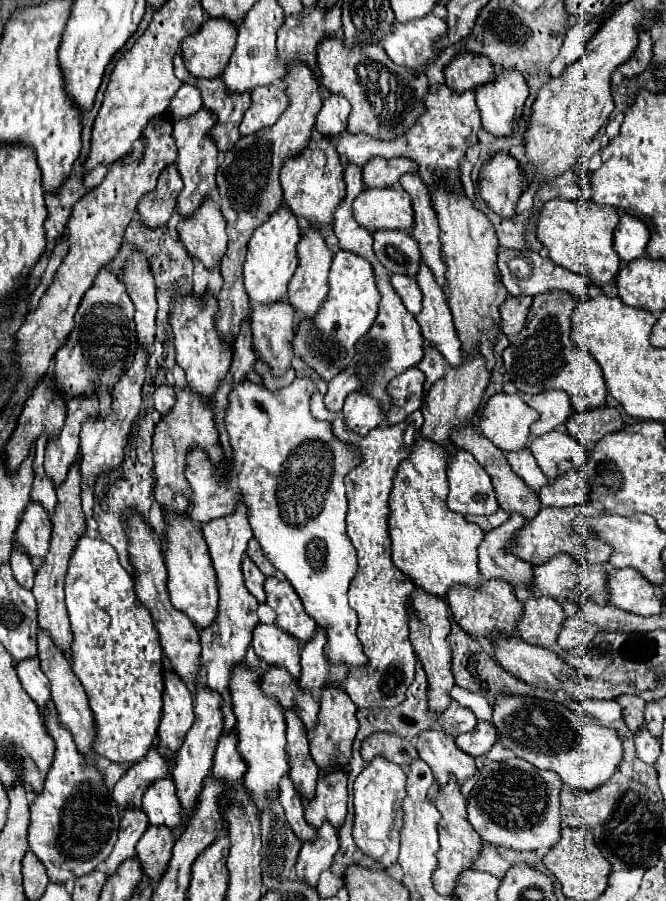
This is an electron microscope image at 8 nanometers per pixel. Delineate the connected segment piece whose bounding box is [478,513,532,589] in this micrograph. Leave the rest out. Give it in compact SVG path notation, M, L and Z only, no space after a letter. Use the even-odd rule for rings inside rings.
M510 513L510 519L502 523L502 527L484 533L482 543L478 545L478 569L484 579L500 579L516 589L528 589L532 581L532 565L502 551L512 543L514 533L524 523L526 519L522 515Z

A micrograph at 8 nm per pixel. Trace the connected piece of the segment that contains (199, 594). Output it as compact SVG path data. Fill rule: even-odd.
M164 513L166 525L166 547L164 563L168 569L168 593L172 605L186 613L198 629L208 627L218 613L218 579L208 555L202 529L186 513Z

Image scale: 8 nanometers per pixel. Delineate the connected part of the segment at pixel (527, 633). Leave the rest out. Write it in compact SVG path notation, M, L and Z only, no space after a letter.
M550 597L540 599L528 599L524 601L522 617L518 619L518 635L526 643L540 645L540 647L552 647L556 643L558 631L564 623L566 615L562 611L562 605Z

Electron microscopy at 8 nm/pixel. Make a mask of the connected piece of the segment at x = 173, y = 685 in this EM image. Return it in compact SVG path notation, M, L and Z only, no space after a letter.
M164 671L164 691L162 691L162 719L158 727L158 751L162 755L172 755L184 743L184 735L194 723L192 693L188 685L174 671Z

